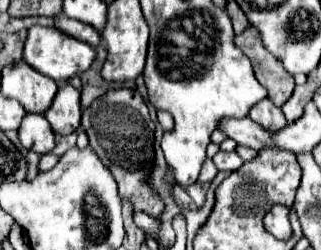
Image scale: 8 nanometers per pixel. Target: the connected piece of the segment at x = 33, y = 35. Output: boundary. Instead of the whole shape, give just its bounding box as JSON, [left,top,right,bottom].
[25,26,95,84]

